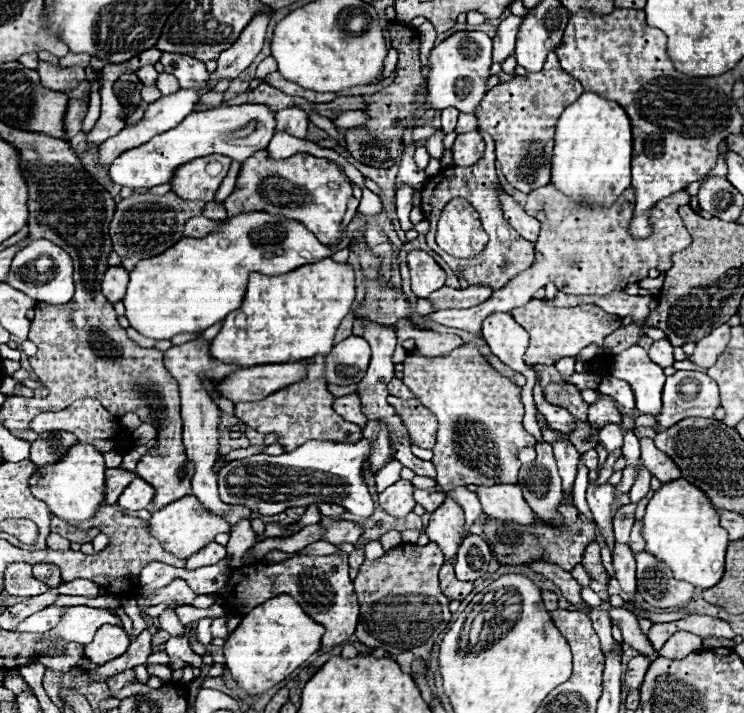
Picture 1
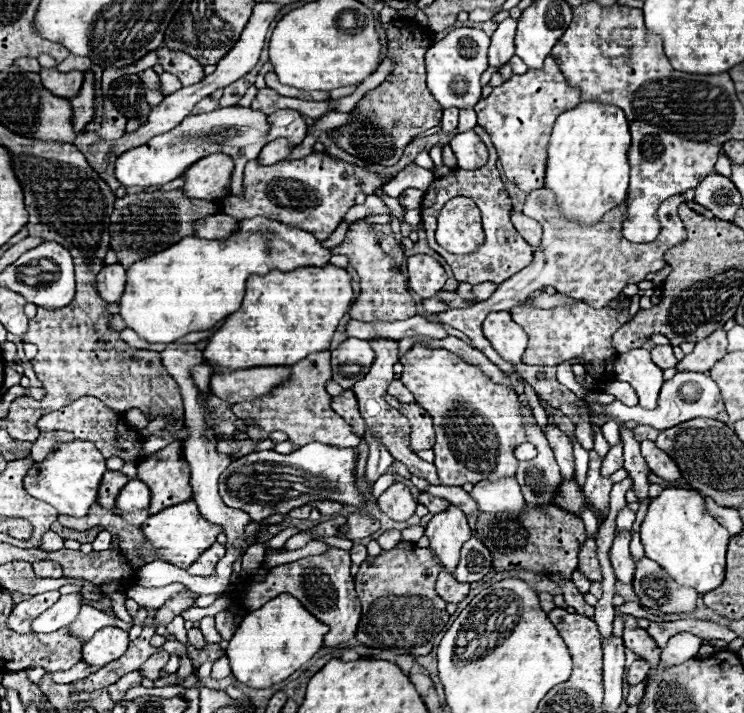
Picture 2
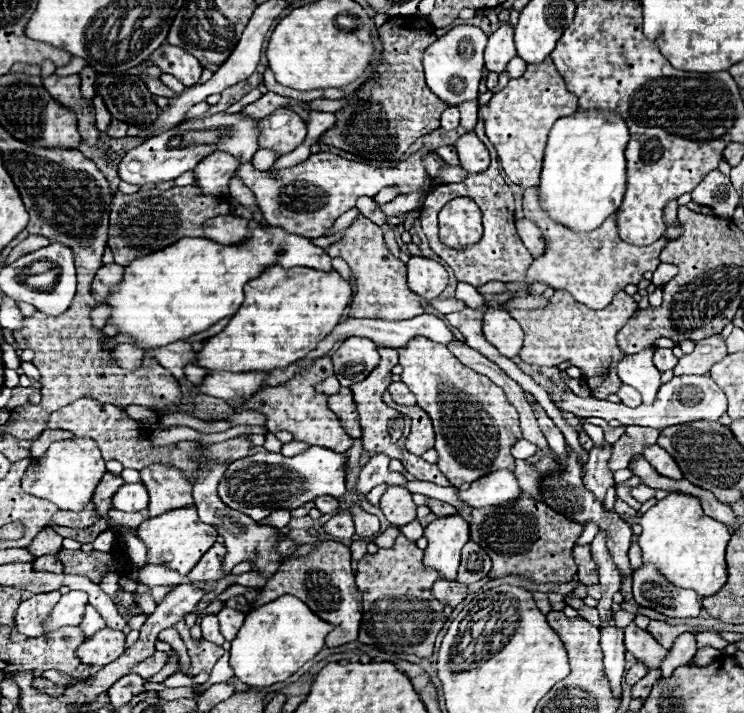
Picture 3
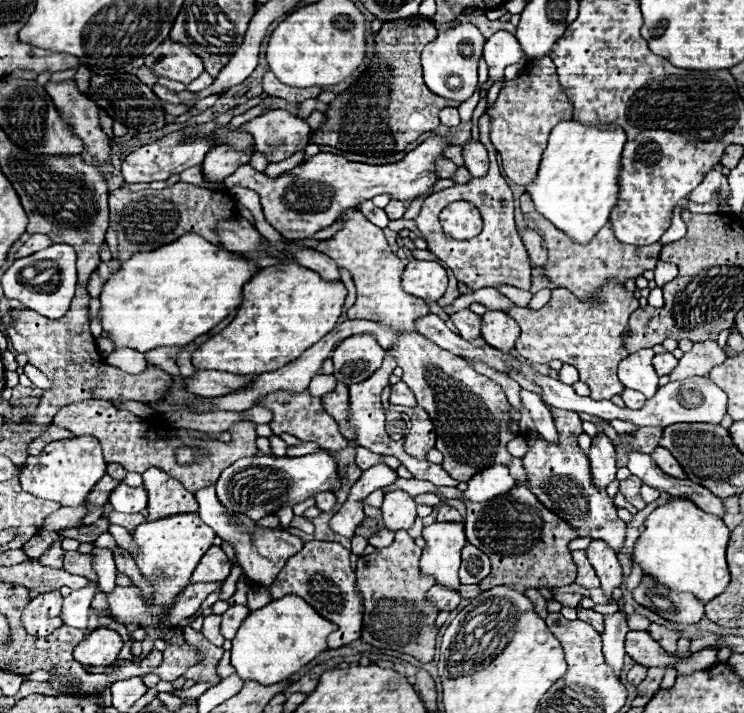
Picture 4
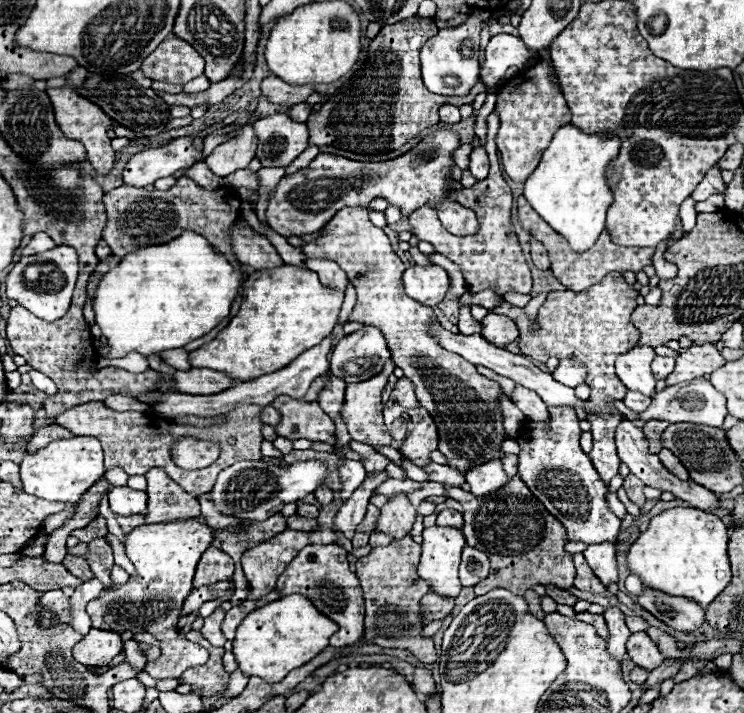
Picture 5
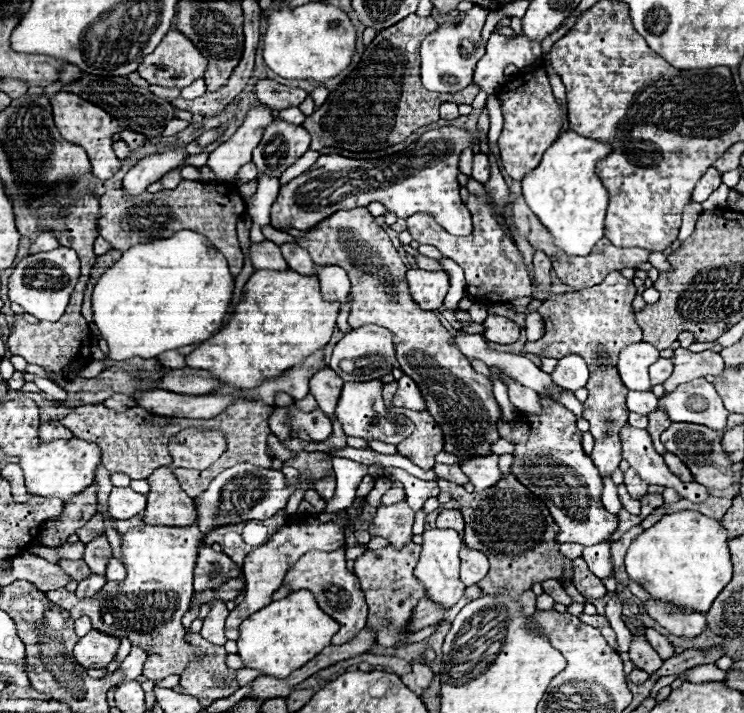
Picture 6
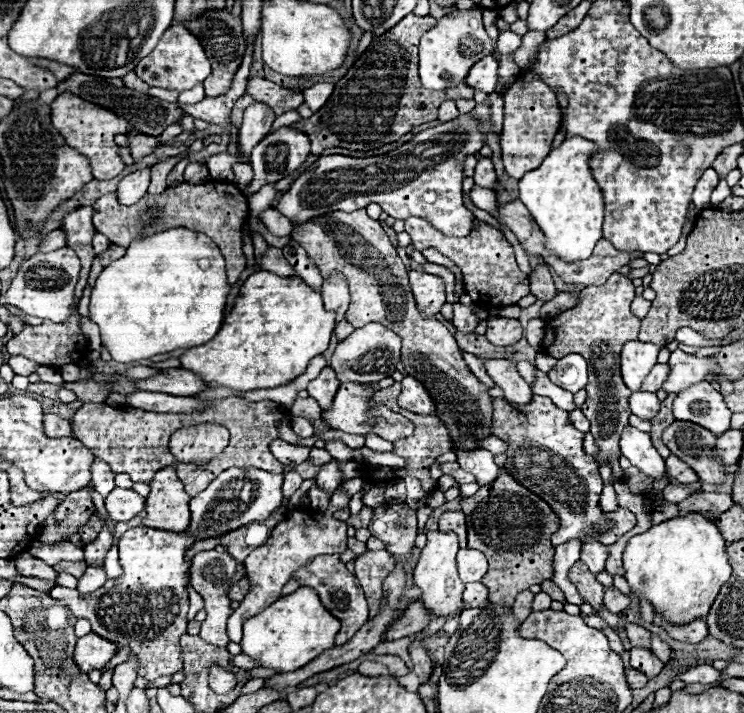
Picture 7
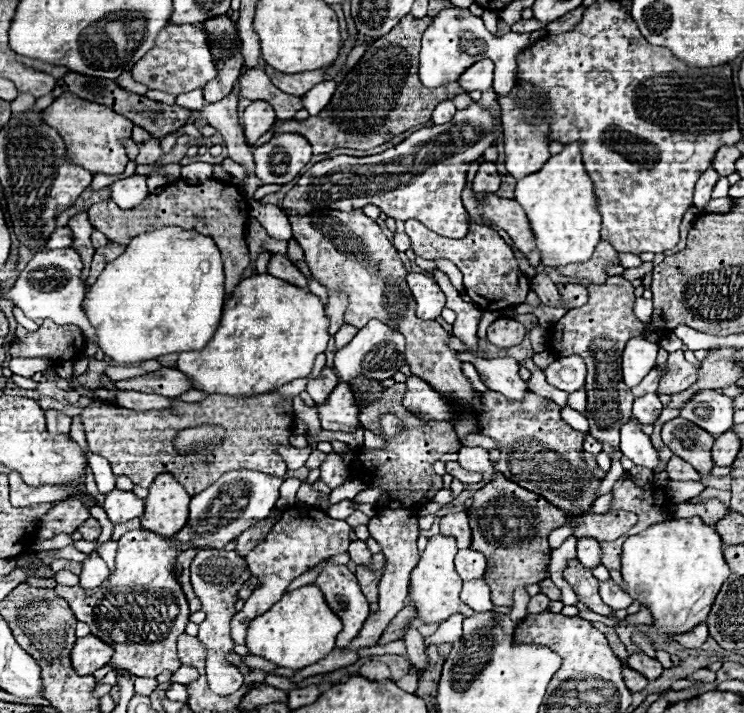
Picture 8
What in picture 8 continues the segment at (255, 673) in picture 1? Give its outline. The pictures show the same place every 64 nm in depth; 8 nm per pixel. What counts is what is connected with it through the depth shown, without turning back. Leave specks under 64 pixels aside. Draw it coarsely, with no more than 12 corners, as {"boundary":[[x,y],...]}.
{"boundary":[[316,586],[286,592],[248,624],[246,648],[300,670],[342,622]]}

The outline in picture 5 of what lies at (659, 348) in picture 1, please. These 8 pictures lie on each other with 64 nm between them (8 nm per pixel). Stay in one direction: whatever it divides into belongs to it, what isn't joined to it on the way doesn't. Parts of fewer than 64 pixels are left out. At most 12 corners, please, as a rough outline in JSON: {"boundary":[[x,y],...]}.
{"boundary":[[656,356],[652,372],[662,380],[672,372],[672,356]]}

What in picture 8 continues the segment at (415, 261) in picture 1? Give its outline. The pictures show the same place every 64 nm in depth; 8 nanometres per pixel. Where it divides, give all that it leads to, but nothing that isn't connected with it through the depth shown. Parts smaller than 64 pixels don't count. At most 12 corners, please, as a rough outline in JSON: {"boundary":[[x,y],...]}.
{"boundary":[[410,272],[416,314],[438,318],[446,298],[432,276]]}

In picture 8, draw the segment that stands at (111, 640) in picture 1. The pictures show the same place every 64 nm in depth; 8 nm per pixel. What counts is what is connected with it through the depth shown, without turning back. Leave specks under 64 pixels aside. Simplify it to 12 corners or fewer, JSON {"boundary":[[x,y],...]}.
{"boundary":[[96,636],[76,640],[72,666],[80,676],[110,662],[114,650]]}

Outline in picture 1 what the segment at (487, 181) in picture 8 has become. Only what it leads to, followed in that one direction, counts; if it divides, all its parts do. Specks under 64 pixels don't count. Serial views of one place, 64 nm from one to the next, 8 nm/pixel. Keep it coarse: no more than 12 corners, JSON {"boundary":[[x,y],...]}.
{"boundary":[[474,130],[458,134],[454,166],[470,166],[484,154],[484,138]]}

